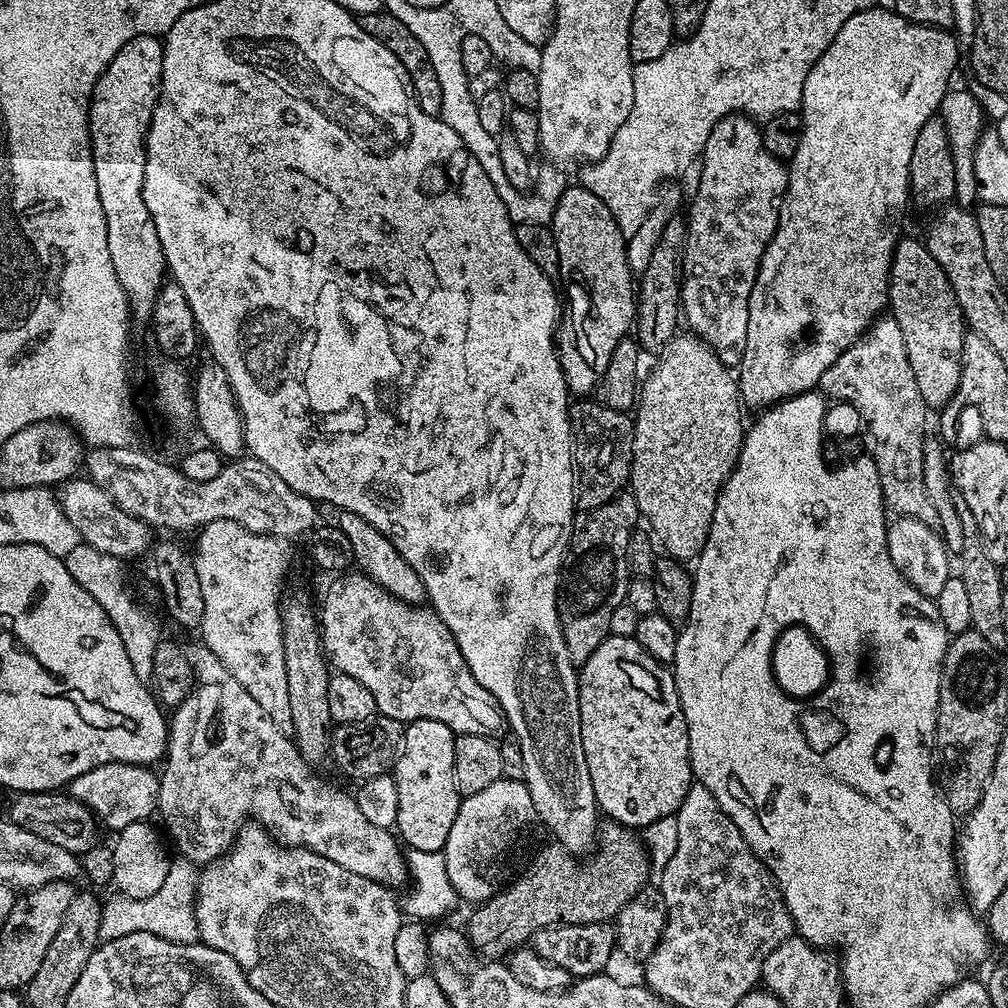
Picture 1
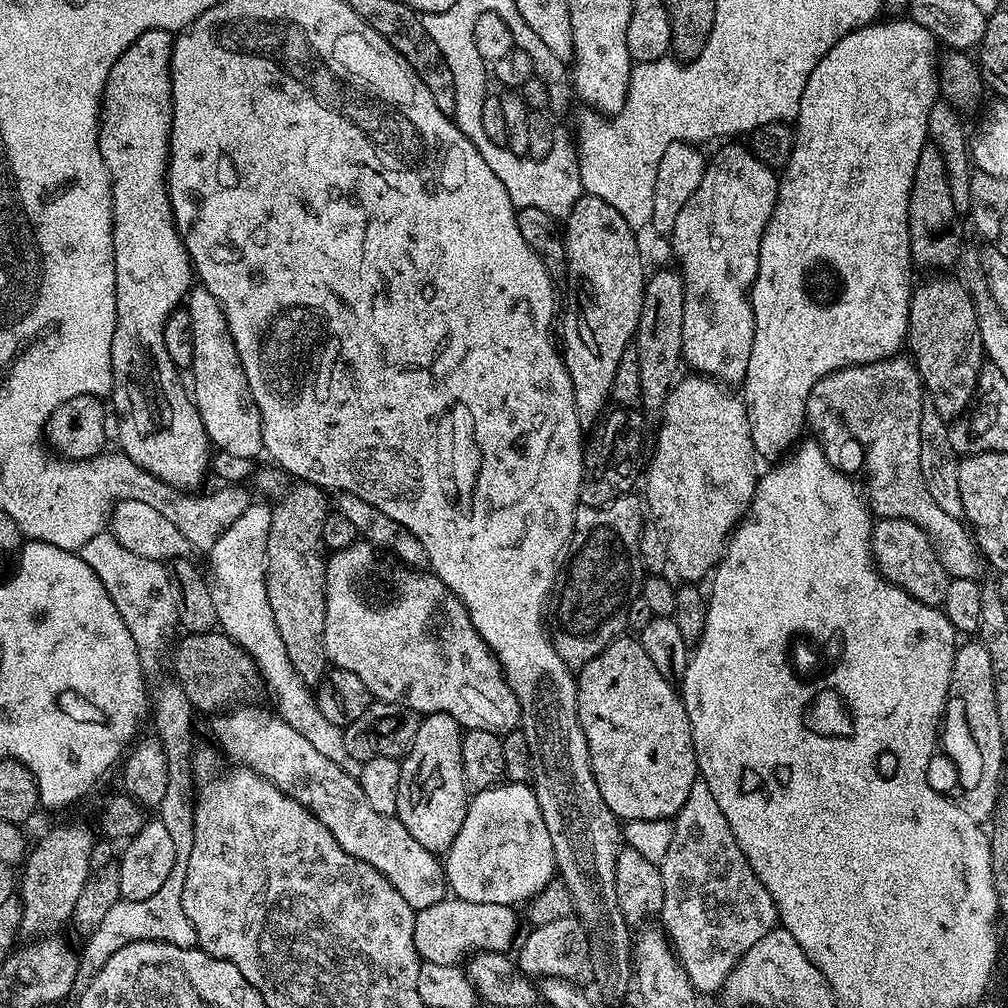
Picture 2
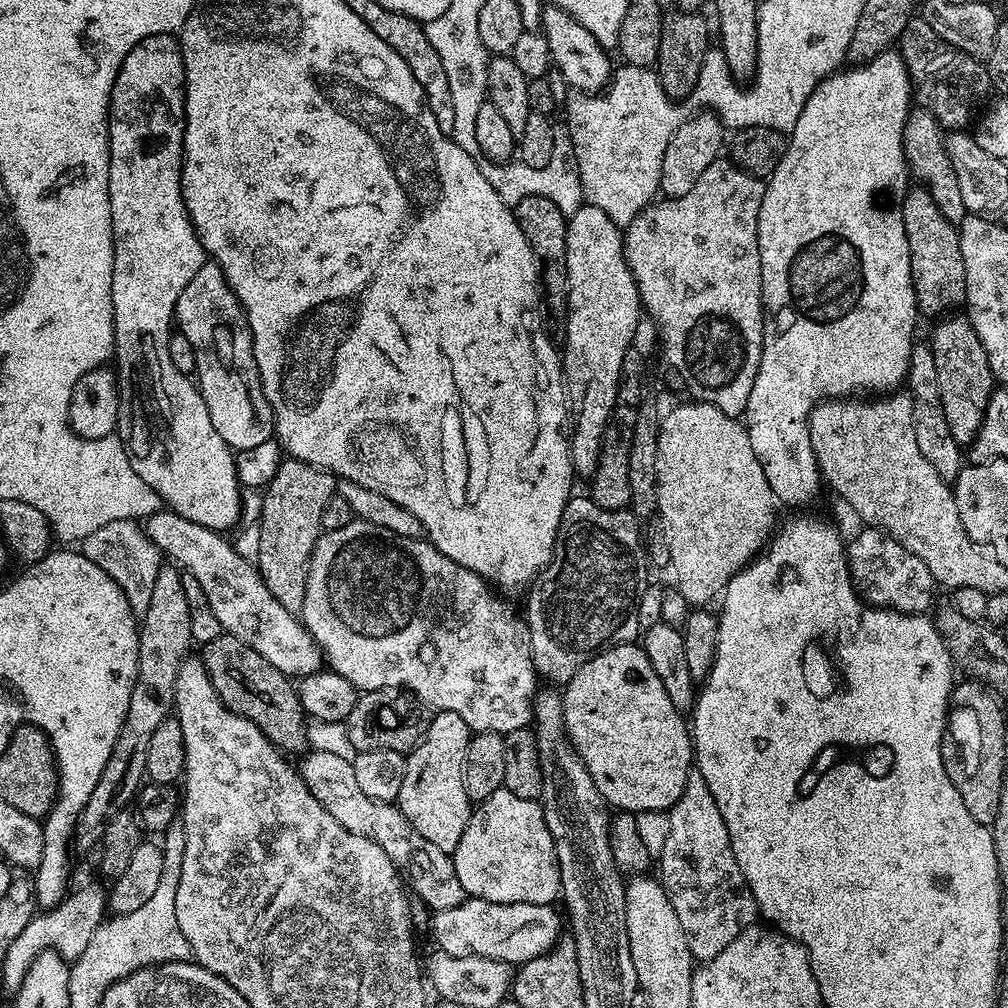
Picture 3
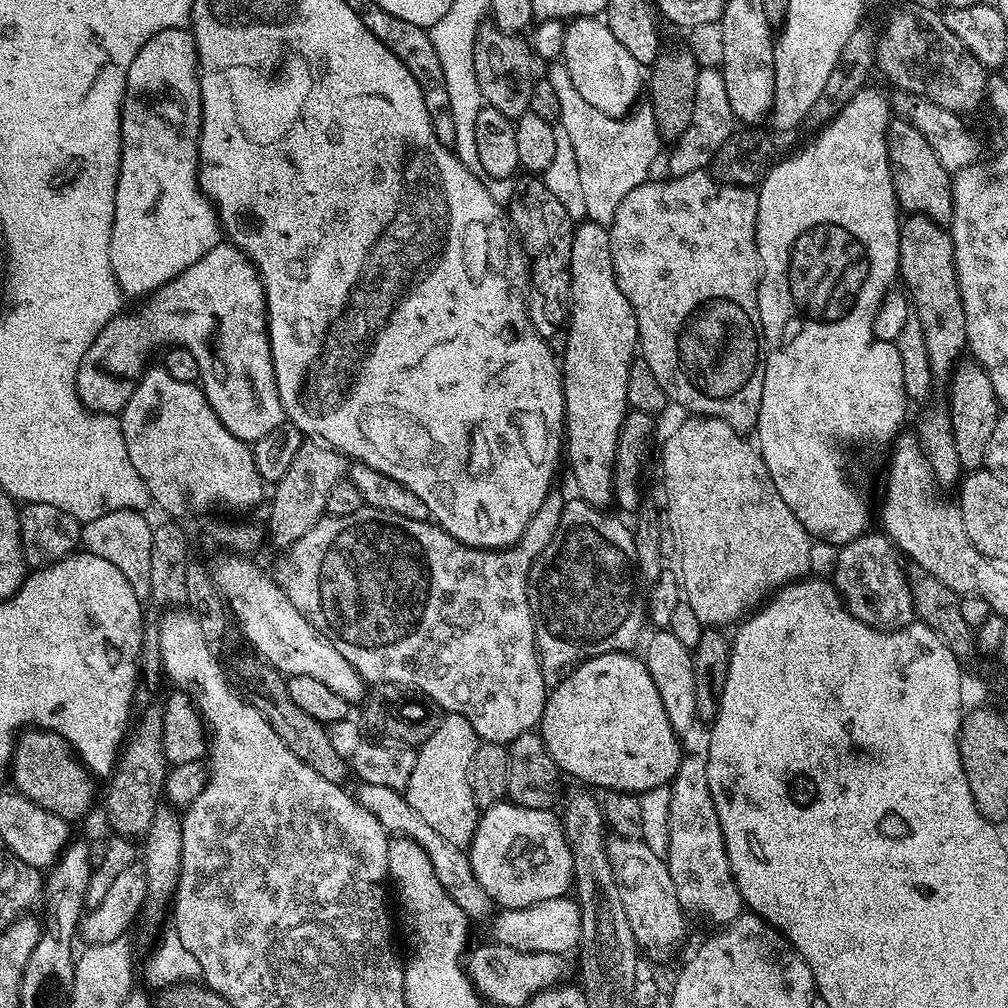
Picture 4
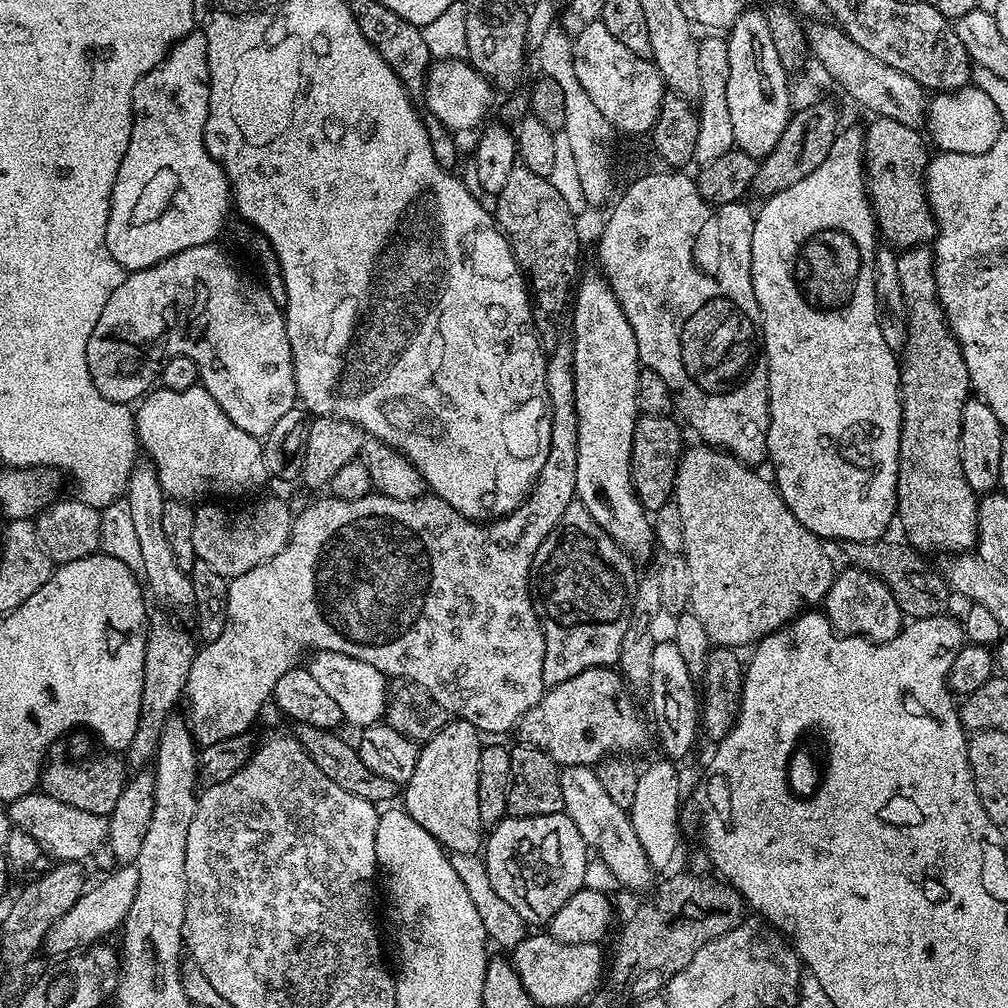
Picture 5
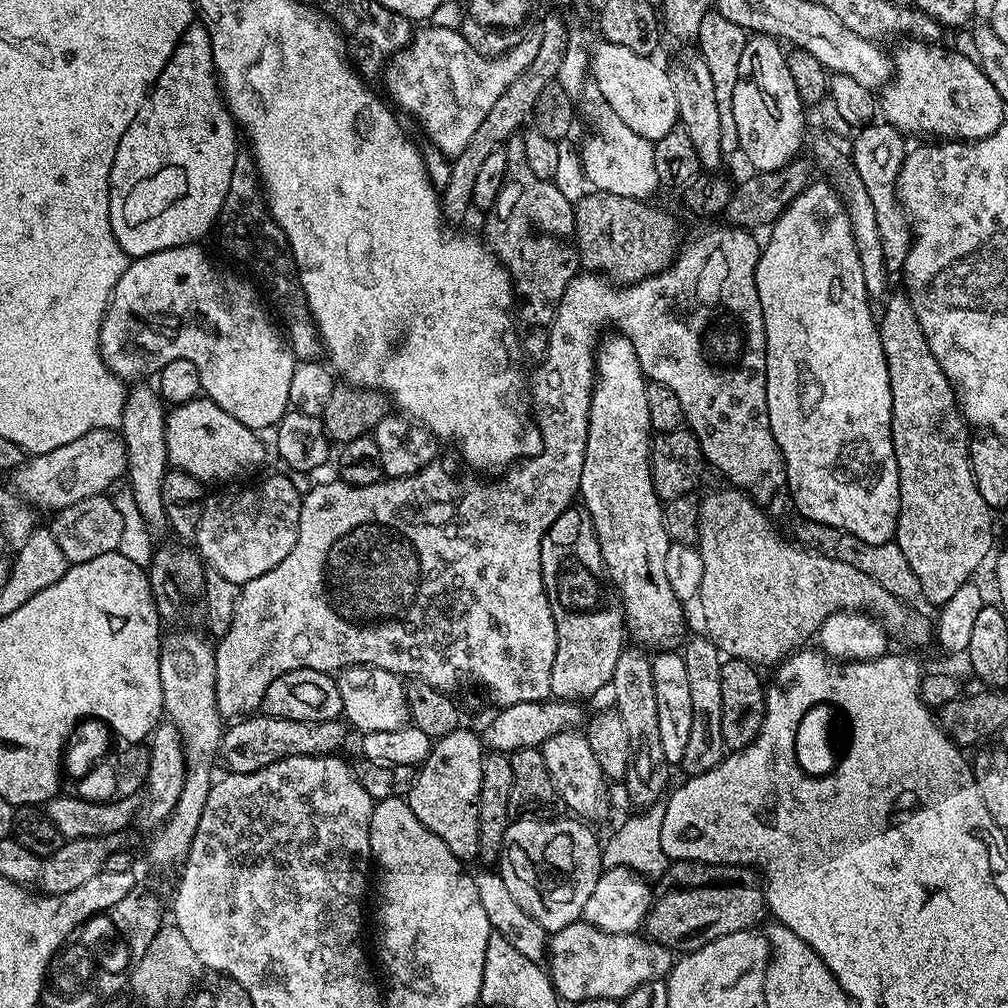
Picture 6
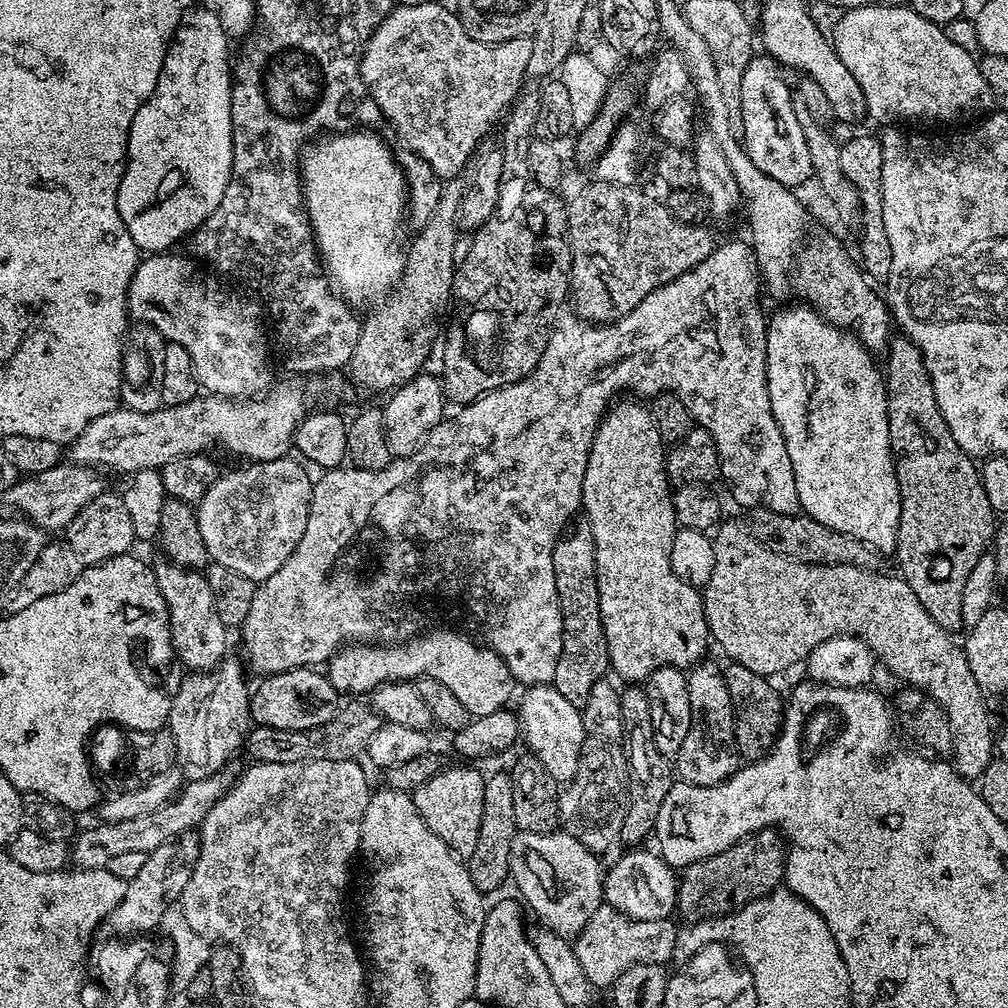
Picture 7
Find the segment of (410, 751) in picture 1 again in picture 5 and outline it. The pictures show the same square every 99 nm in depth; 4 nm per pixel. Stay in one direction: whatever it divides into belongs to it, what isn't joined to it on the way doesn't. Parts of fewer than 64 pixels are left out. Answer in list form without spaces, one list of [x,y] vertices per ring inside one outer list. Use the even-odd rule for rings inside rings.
[[[449,719],[438,734],[423,741],[418,758],[418,766],[414,766],[414,774],[410,774],[408,783],[402,788],[402,807],[404,811],[426,830],[435,840],[452,854],[479,853],[482,848],[482,825],[478,814],[478,758],[482,747],[482,734],[474,725],[465,720]]]

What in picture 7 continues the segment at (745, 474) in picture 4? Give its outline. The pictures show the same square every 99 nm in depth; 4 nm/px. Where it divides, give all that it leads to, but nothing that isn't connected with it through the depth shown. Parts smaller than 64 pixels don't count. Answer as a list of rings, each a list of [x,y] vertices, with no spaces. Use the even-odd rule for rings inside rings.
[[[721,523],[715,529],[712,545],[714,546],[714,574],[710,574],[710,582],[705,584],[702,589],[704,598],[704,613],[706,614],[706,622],[711,639],[725,652],[727,658],[733,664],[741,664],[746,666],[746,670],[754,670],[754,674],[776,678],[779,672],[784,672],[787,668],[792,668],[796,663],[807,661],[809,654],[814,650],[814,646],[818,646],[822,642],[826,642],[826,638],[834,638],[835,636],[856,636],[862,642],[866,642],[866,646],[870,646],[870,650],[876,656],[877,661],[881,665],[884,664],[897,676],[898,681],[905,685],[918,687],[923,691],[927,699],[936,701],[946,710],[946,714],[950,718],[950,726],[954,737],[954,764],[961,776],[965,778],[979,778],[986,770],[988,763],[994,759],[994,728],[992,732],[992,724],[988,721],[988,708],[986,698],[982,694],[982,690],[978,690],[978,682],[974,682],[974,674],[970,674],[970,666],[966,662],[966,654],[963,647],[959,643],[955,644],[953,637],[942,626],[938,626],[938,622],[934,622],[934,618],[930,618],[930,614],[926,614],[926,610],[922,606],[922,602],[918,602],[918,594],[914,594],[914,590],[910,590],[910,586],[899,575],[887,576],[884,570],[873,570],[870,568],[859,568],[858,566],[830,566],[829,564],[803,564],[797,560],[786,558],[782,554],[778,554],[774,550],[770,550],[766,546],[762,546],[762,542],[747,527],[739,528],[736,524]]]

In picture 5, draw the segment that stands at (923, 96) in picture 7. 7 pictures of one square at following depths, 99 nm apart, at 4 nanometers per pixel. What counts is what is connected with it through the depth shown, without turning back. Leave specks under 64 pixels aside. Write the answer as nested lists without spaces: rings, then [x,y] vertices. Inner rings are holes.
[[[975,86],[960,88],[954,92],[937,91],[929,99],[926,113],[927,135],[932,135],[931,143],[941,152],[954,154],[986,154],[994,142],[998,142],[998,134],[1006,126],[998,114],[998,106],[987,94],[982,94]]]

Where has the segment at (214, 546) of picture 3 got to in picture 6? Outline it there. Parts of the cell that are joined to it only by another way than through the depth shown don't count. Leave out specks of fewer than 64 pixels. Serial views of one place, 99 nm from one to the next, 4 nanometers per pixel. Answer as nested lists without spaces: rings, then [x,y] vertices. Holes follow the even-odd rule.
[[[355,664],[349,668],[340,669],[336,676],[336,685],[338,686],[338,694],[342,694],[343,719],[353,729],[356,727],[357,733],[398,730],[399,728],[409,727],[410,717],[408,714],[408,699],[406,698],[406,684],[401,677],[396,676],[390,670],[382,670],[369,664]]]

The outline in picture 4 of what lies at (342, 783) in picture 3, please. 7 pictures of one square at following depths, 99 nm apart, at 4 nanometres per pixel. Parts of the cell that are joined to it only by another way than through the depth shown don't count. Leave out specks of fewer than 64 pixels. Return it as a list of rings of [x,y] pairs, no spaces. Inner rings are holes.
[[[361,783],[359,787],[360,789],[354,792],[355,798],[393,837],[407,836],[408,839],[418,842],[418,846],[422,846],[422,850],[430,858],[430,866],[434,866],[434,874],[438,878],[438,882],[442,884],[446,894],[458,904],[462,911],[469,918],[484,915],[487,917],[489,915],[488,907],[493,907],[494,902],[486,894],[486,890],[482,890],[478,880],[474,878],[467,851],[450,846],[450,842],[446,842],[446,838],[442,838],[434,830],[430,830],[430,826],[426,826],[426,822],[418,815],[418,810],[414,810],[414,806],[408,804],[407,795],[403,791],[390,786],[374,786],[366,783]]]

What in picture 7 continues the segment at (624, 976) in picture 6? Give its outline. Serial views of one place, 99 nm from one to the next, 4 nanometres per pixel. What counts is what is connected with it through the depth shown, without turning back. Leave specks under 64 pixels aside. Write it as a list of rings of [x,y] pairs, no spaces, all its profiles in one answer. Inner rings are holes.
[[[607,902],[601,904],[598,910],[594,910],[594,918],[590,918],[590,922],[586,922],[586,926],[574,940],[576,957],[578,962],[582,962],[582,970],[586,970],[586,978],[590,978],[590,982],[597,989],[607,989],[630,966],[635,964],[667,965],[674,954],[678,931],[677,925],[674,926],[672,923],[671,919],[631,920],[629,916],[625,916],[617,908],[612,908]]]

